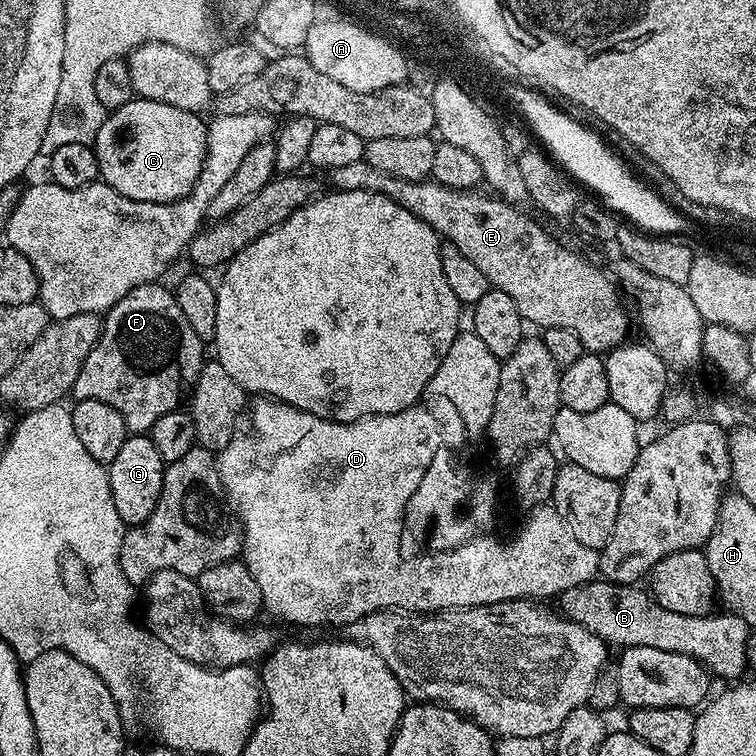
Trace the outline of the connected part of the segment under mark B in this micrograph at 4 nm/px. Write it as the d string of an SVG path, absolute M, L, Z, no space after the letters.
M593 578L586 584L579 584L570 590L560 593L558 597L559 611L567 620L574 621L578 626L598 634L604 639L605 645L620 644L621 649L634 646L654 646L654 650L670 650L670 654L686 654L708 669L713 677L721 676L724 682L732 682L746 672L748 668L748 633L750 625L745 620L731 614L716 616L691 616L690 614L674 614L674 610L666 610L647 591L640 586L631 584L613 584L611 580Z

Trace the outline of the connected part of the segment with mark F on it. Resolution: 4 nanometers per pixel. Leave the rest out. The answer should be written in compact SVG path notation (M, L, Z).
M163 283L143 284L126 298L122 298L114 307L109 308L102 320L100 337L90 350L90 358L82 362L82 370L78 370L78 378L70 393L73 401L97 400L106 402L106 406L114 406L118 414L122 414L124 425L129 433L151 433L154 422L162 418L162 414L170 414L181 407L180 399L195 384L202 366L206 363L204 356L205 341L194 334L190 322L182 315L171 287L163 288Z

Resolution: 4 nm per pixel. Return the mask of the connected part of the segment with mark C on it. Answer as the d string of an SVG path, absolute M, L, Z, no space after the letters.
M134 98L105 115L94 147L103 183L131 200L165 204L192 192L208 153L208 126L203 115L190 110Z

